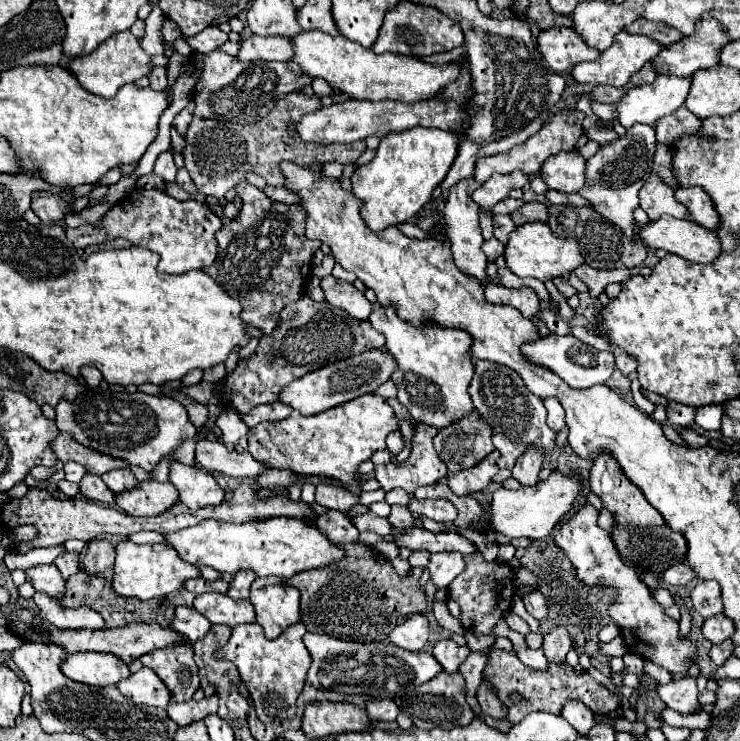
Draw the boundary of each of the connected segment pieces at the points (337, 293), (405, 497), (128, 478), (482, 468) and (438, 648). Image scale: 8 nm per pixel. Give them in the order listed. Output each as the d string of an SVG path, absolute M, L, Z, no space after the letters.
M329 275L321 279L321 289L325 293L325 299L333 307L347 311L355 319L369 319L373 307L367 301L367 297L359 289L355 289L351 283L339 281L333 275Z
M397 488L389 491L387 493L387 498L389 504L399 504L402 506L407 506L411 499L411 495L405 490Z
M121 469L121 471L109 471L109 475L101 477L105 481L105 485L109 485L113 489L113 493L121 493L121 491L129 491L135 489L139 485L139 481L135 479L135 475L131 473L131 469Z
M493 451L471 469L447 475L447 481L449 481L447 485L455 495L473 495L477 491L483 491L491 483L493 475L499 471L495 463L497 457L499 457L499 451Z
M451 639L439 641L433 647L433 657L439 661L443 671L447 671L447 673L455 673L459 669L459 665L467 659L469 653L471 653L471 649L467 645L457 645Z

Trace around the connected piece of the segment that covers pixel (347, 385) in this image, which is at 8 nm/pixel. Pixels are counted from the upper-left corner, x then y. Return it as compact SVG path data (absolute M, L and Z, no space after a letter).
M369 351L365 355L357 355L357 357L349 357L345 361L325 365L313 373L307 373L307 375L295 379L293 383L289 383L287 387L281 389L279 401L293 407L301 415L317 415L321 411L337 407L345 401L351 401L359 395L375 393L379 385L389 381L389 377L395 369L397 367L387 351Z

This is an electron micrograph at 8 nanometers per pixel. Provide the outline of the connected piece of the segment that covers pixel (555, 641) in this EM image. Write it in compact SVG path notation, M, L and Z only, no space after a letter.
M553 627L545 637L543 637L543 651L549 663L563 663L565 655L569 653L569 649L573 647L573 641L567 633L565 627Z

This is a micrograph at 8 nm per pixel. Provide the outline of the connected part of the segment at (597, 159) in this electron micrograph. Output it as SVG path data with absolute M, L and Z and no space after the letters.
M635 123L617 141L601 145L599 151L587 161L587 183L579 191L581 197L585 197L591 207L605 219L617 223L625 231L625 235L629 235L629 239L633 239L633 209L639 205L637 193L643 187L645 179L651 175L655 147L655 127Z

